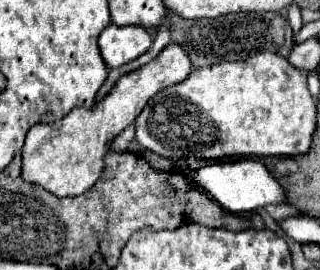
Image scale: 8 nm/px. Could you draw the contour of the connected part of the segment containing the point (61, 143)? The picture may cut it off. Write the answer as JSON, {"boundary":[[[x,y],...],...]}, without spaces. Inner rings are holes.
{"boundary":[[[172,43],[168,45],[154,61],[148,65],[124,75],[118,79],[114,89],[104,97],[104,101],[96,103],[92,109],[74,109],[64,119],[56,123],[38,123],[34,125],[22,149],[26,159],[34,159],[34,171],[22,171],[24,181],[36,183],[56,197],[76,197],[88,191],[100,177],[104,169],[104,155],[108,153],[116,135],[120,135],[146,107],[146,103],[168,85],[180,83],[190,75],[190,59],[186,51]],[[50,151],[50,163],[48,163]]]}

